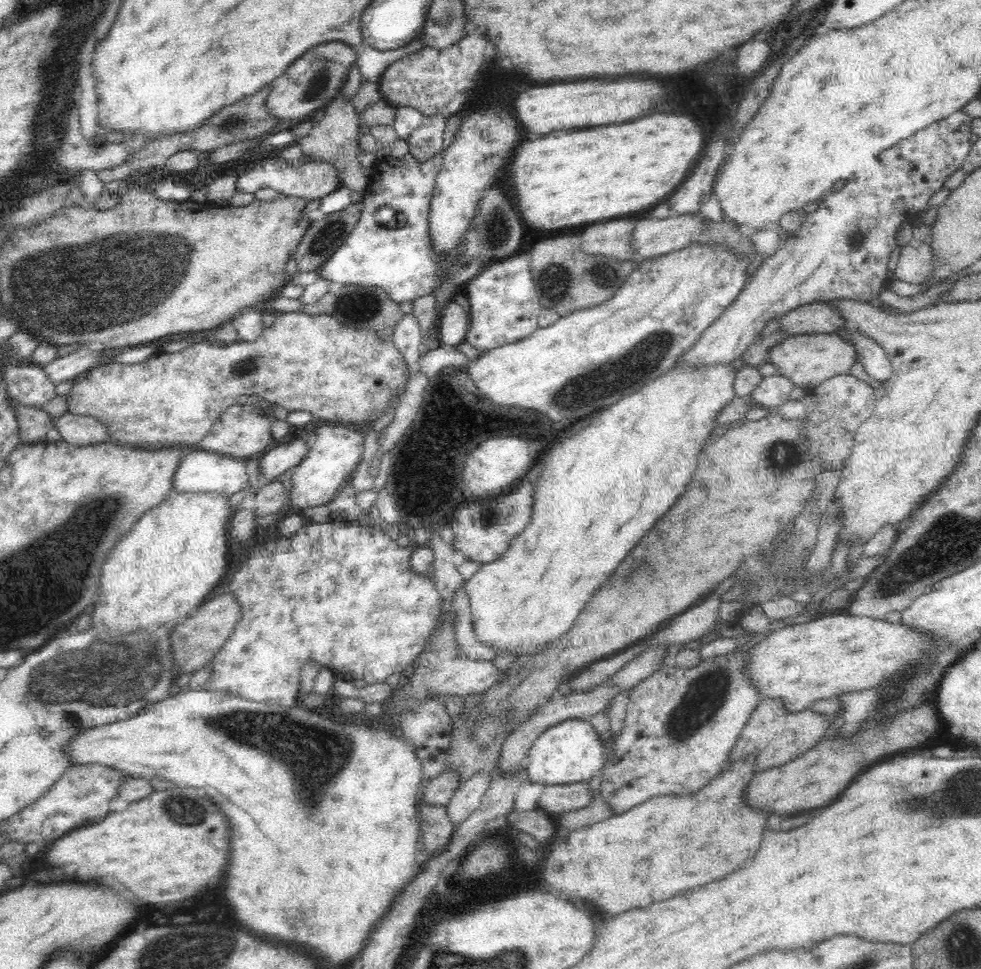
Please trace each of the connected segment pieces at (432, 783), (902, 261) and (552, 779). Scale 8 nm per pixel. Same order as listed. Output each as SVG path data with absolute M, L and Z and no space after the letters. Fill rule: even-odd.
M444 770L436 778L424 783L417 804L421 801L434 806L447 806L459 786L459 774L455 770Z
M914 237L901 247L893 278L910 284L921 284L931 275L934 261L930 245Z
M568 719L547 728L531 744L524 760L526 780L534 784L574 784L589 781L606 764L605 741L598 737L590 720Z

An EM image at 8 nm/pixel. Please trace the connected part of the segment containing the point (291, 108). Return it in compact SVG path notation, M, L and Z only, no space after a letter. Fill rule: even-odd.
M330 41L305 52L277 80L274 80L273 89L266 99L267 112L282 120L302 122L310 119L340 96L348 78L349 69L358 56L359 47L352 47L340 41Z

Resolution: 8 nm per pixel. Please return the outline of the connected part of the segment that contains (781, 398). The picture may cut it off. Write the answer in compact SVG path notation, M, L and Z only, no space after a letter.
M771 375L764 377L747 396L753 404L772 412L784 402L794 386L785 376Z

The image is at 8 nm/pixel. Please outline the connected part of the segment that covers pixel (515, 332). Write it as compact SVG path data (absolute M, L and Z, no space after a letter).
M531 252L514 253L504 260L486 265L461 291L467 296L469 329L465 342L481 351L512 344L530 336L539 327L540 304L537 288L531 273Z

